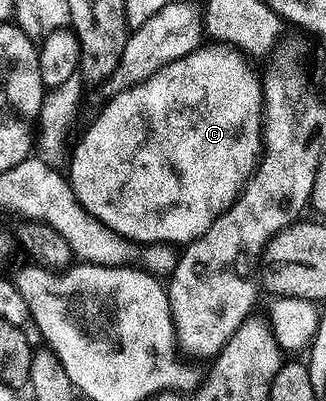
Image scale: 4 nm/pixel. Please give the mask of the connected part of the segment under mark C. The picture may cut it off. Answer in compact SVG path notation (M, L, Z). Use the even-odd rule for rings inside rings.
M201 47L195 49L190 55L178 59L169 65L163 65L150 79L138 83L129 89L123 89L120 93L109 96L108 106L92 121L92 126L84 133L80 142L75 142L70 153L70 160L66 165L66 178L81 204L96 220L116 232L120 236L135 243L168 242L175 247L198 239L227 211L244 190L245 183L252 177L257 164L262 156L262 118L264 115L264 90L258 73L248 66L249 58L245 54L231 47Z

